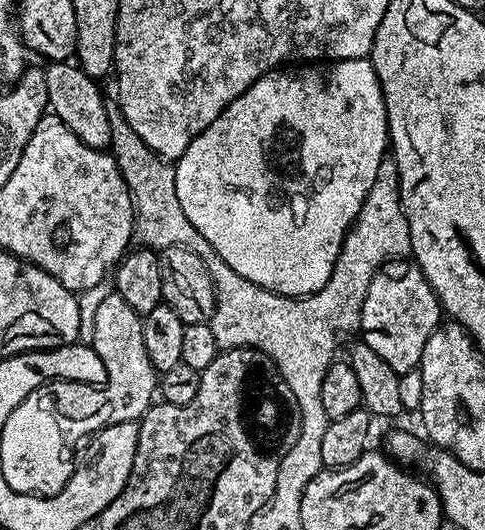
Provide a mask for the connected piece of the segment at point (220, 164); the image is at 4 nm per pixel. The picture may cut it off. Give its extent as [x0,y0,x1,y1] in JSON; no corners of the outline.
[173,57,389,297]

